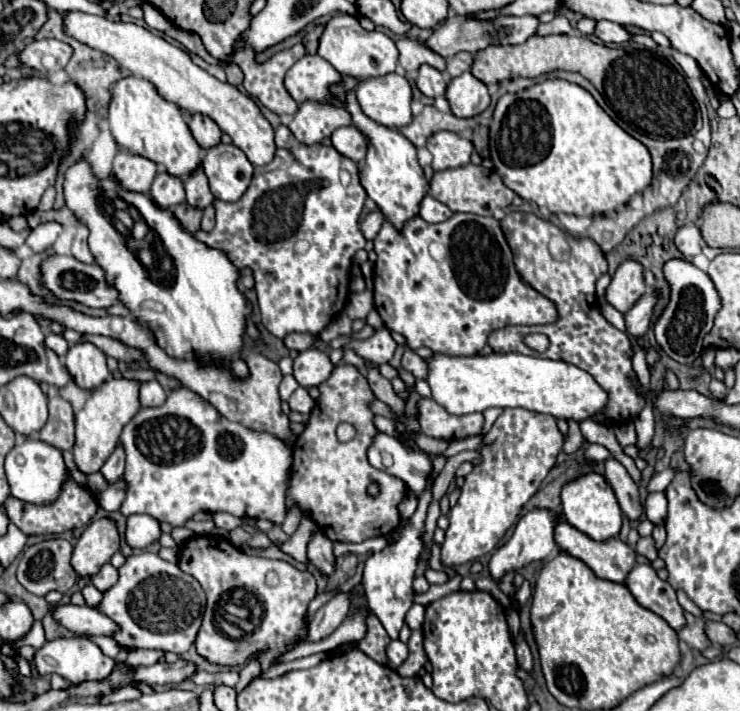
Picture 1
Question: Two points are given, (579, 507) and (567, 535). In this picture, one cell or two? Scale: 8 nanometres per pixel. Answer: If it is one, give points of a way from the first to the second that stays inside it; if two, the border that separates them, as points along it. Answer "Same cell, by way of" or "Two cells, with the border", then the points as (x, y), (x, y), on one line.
Two cells, with the border (560, 511), (565, 515), (567, 522), (571, 526), (575, 526), (577, 530), (581, 530), (583, 534), (587, 534), (593, 540), (603, 541), (617, 537)

